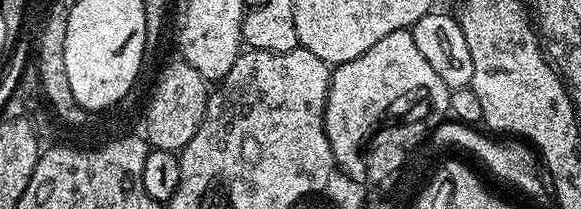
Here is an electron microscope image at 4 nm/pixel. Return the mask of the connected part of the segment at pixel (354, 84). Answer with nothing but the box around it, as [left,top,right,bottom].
[325,30,452,167]

